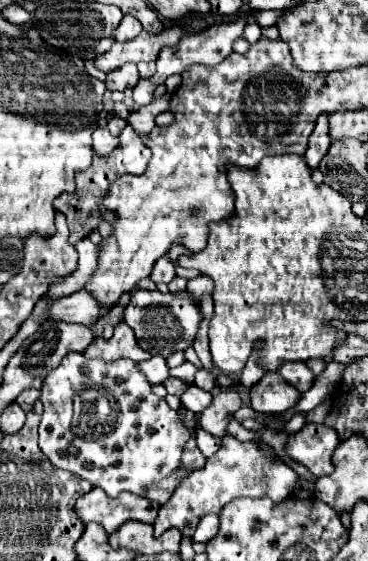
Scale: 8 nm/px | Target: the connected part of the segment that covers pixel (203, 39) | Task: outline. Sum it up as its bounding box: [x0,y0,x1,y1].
[133,18,245,102]

